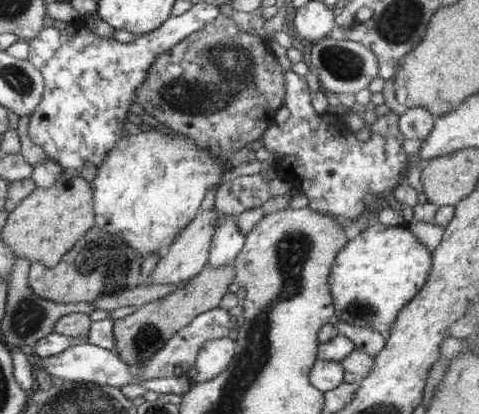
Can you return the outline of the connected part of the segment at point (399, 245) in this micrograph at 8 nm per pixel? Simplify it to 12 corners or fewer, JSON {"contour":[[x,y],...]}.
{"contour":[[370,224],[334,260],[334,320],[387,338],[431,251]]}

